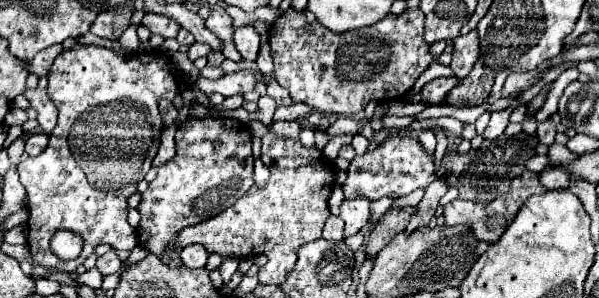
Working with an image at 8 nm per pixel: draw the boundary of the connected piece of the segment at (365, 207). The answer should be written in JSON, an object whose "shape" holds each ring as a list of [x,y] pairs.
{"shape":[[[357,196],[353,200],[343,200],[341,214],[345,222],[345,236],[357,234],[369,222],[369,202],[365,196]]]}

